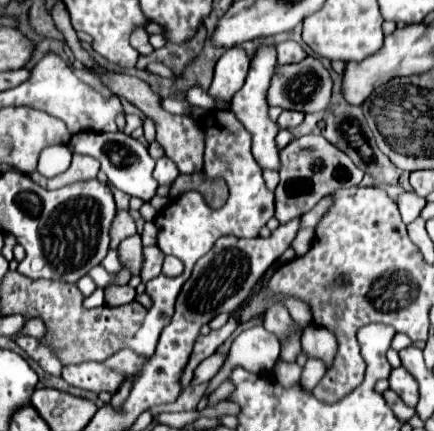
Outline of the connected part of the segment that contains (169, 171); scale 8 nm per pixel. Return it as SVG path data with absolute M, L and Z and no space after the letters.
M163 156L161 160L157 160L153 178L159 182L159 186L163 186L163 184L169 186L169 184L173 184L177 176L179 176L179 170L177 170L177 166L173 164L173 160L169 160L167 156Z

